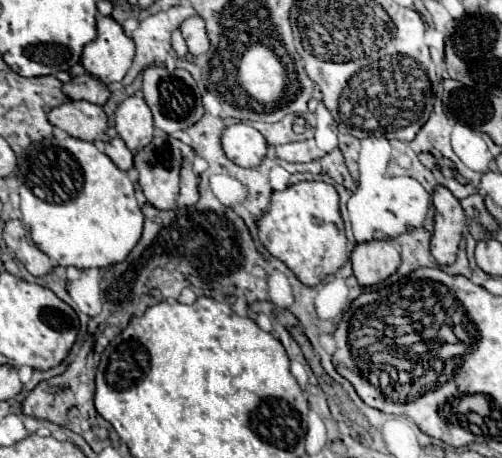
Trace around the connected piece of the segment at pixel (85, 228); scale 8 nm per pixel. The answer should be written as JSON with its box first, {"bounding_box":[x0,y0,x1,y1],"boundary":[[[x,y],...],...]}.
{"bounding_box":[19,137,143,269],"boundary":[[[51,137],[31,145],[19,157],[19,195],[23,223],[35,245],[57,265],[75,265],[79,269],[109,267],[121,263],[137,245],[143,231],[143,211],[135,201],[135,187],[127,173],[121,171],[91,141],[77,137]]]}

